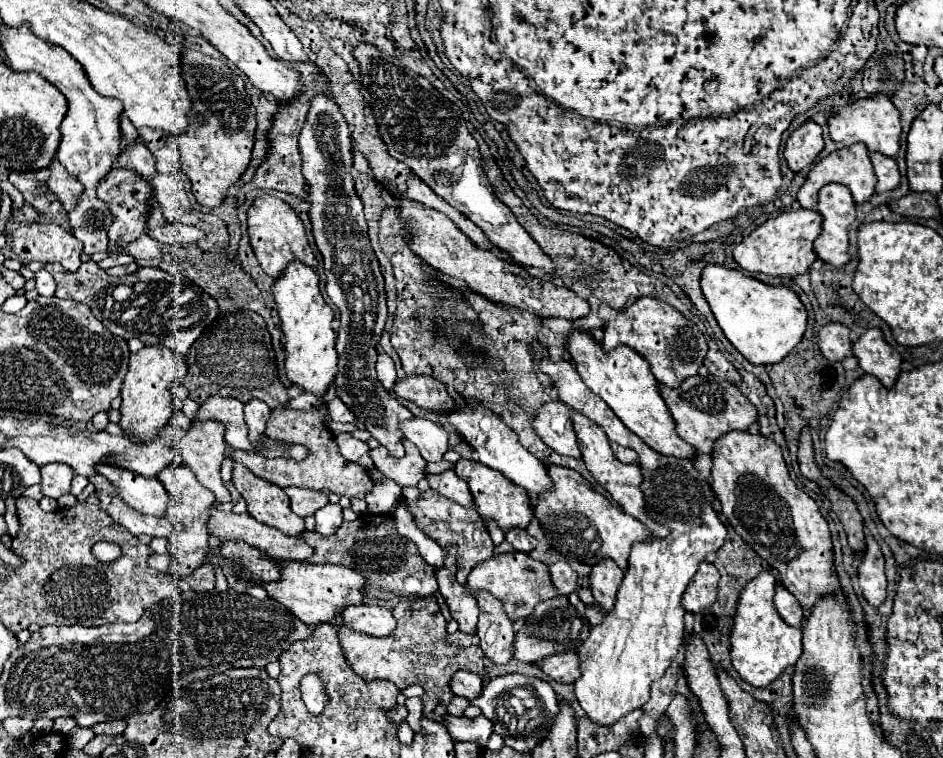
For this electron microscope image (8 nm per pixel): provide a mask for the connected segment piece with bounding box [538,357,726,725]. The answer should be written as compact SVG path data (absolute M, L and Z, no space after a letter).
M546 357L538 367L550 377L558 391L558 399L564 405L594 421L610 441L638 453L638 463L644 475L642 491L646 497L648 515L654 517L656 523L672 529L670 537L666 539L652 539L632 547L630 567L618 589L614 609L604 615L602 623L590 631L588 639L578 649L582 675L574 683L576 699L592 721L598 725L612 725L648 701L650 685L660 679L674 661L684 637L684 607L680 597L698 571L700 561L724 545L726 527L712 509L712 489L700 479L692 461L664 457L644 445L644 441L628 431L612 409L608 409L608 405L604 405L604 401L584 385L570 361L552 361Z

